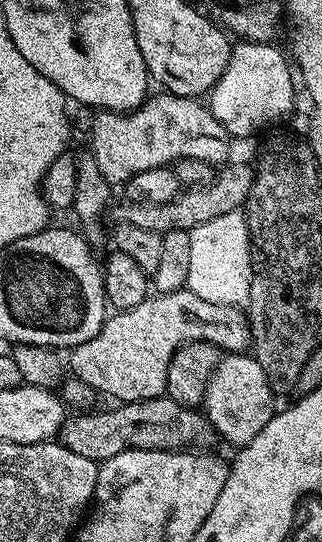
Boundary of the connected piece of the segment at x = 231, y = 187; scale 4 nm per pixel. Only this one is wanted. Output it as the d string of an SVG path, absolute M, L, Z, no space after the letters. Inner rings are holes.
M243 161L230 163L220 168L209 184L182 190L167 203L135 204L127 201L124 202L125 205L117 207L115 205L109 215L112 215L114 222L118 224L142 227L162 234L167 231L191 231L195 226L210 222L219 215L238 212L250 195L251 183L254 181L254 168L250 162L249 164ZM243 175L244 177L241 177Z

